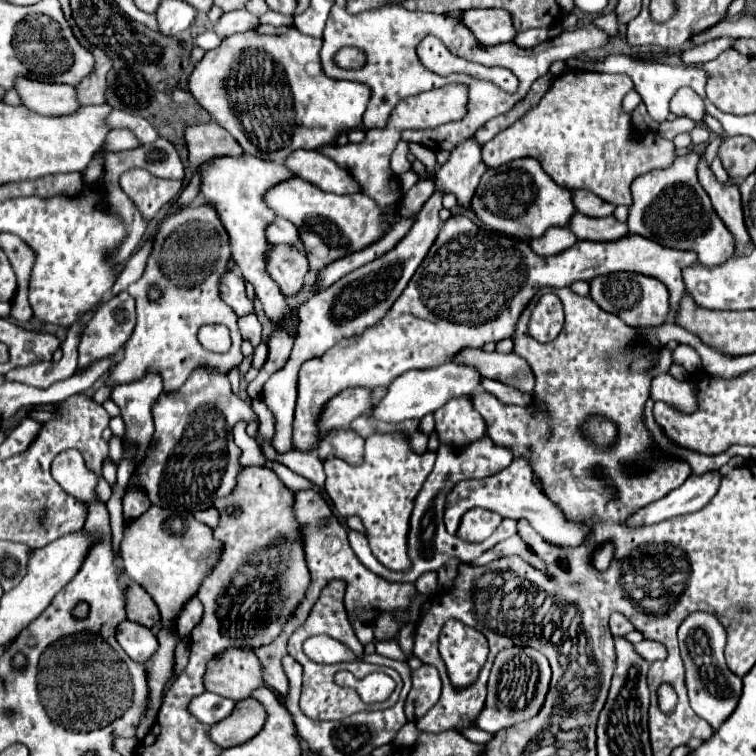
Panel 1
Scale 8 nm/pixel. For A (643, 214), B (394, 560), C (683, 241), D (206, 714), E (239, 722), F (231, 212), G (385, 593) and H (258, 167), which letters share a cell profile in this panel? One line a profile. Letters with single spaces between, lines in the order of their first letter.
A C
B
D
E
F H
G

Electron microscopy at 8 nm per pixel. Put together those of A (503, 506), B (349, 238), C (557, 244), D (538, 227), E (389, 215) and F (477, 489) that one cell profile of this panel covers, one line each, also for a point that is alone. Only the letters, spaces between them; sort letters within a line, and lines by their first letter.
A F
B E
C
D

